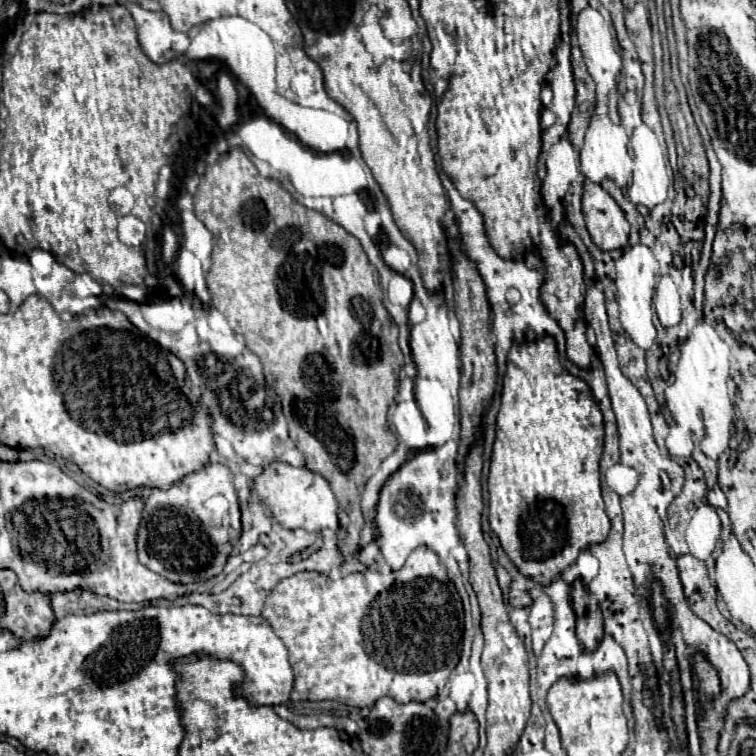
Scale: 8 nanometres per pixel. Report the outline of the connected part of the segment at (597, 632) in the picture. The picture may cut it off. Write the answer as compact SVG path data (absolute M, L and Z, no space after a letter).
M599 609L587 611L585 619L577 621L577 639L581 641L585 651L595 651L599 641L603 639L603 617Z

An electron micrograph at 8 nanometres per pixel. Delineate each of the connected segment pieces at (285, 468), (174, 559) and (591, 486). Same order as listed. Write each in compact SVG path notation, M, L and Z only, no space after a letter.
M273 461L263 467L263 471L253 479L253 491L265 503L275 521L285 529L307 529L307 531L321 531L325 527L331 527L337 531L339 519L337 519L337 499L329 487L329 483L315 471L309 471L307 467L293 467L283 461Z
M207 463L203 469L185 475L179 485L173 485L169 491L153 489L145 501L143 519L137 533L137 553L139 561L153 573L181 585L195 581L205 581L223 573L227 557L235 543L241 537L241 511L237 503L237 491L233 487L231 471L221 463Z
M541 337L535 343L525 343L525 345L515 345L513 351L507 357L507 373L503 379L503 395L501 395L501 409L497 415L497 437L493 445L493 455L491 455L491 471L489 471L489 525L491 531L499 537L503 551L507 553L509 561L517 567L517 571L539 585L549 585L553 577L561 577L563 569L573 565L583 549L589 549L595 543L605 541L609 535L611 523L605 513L603 497L601 497L601 481L599 481L599 459L603 453L603 415L597 407L597 403L589 395L589 387L585 381L573 377L557 357L557 347L553 337Z

